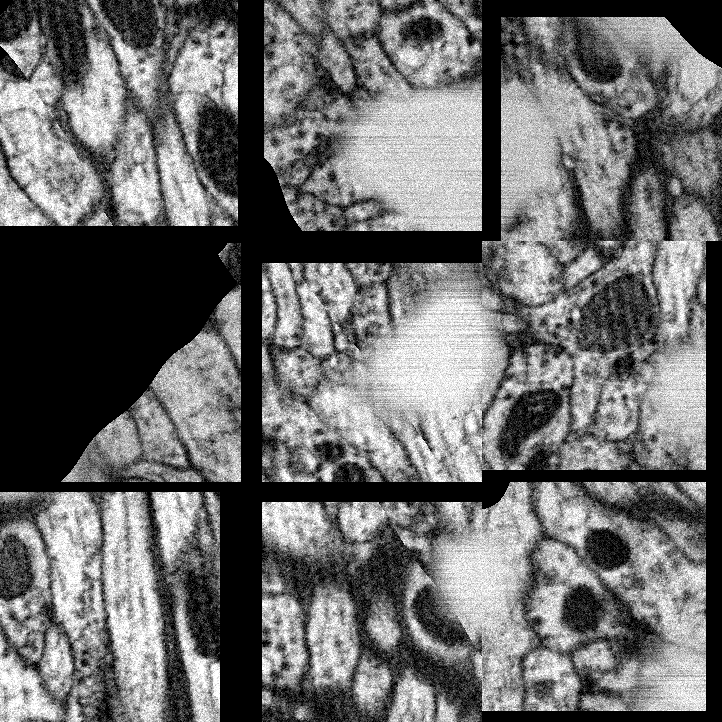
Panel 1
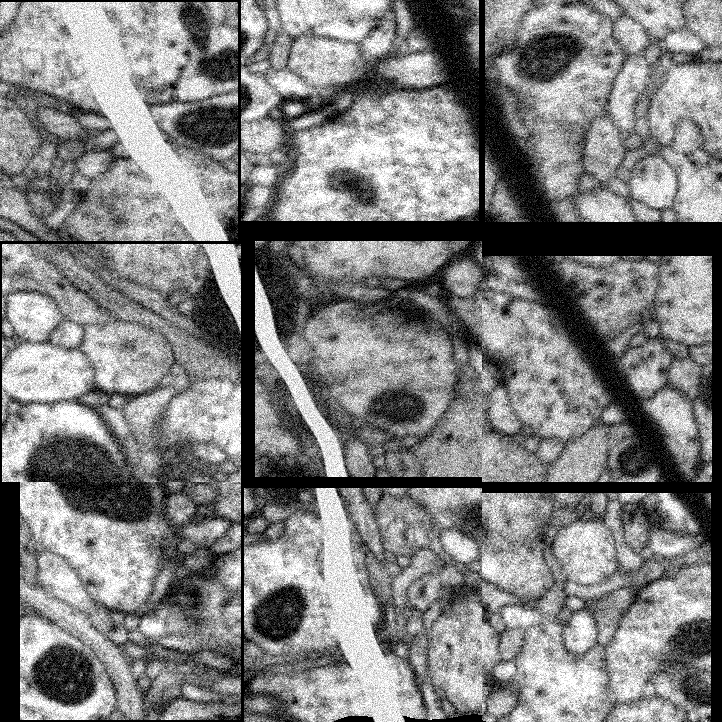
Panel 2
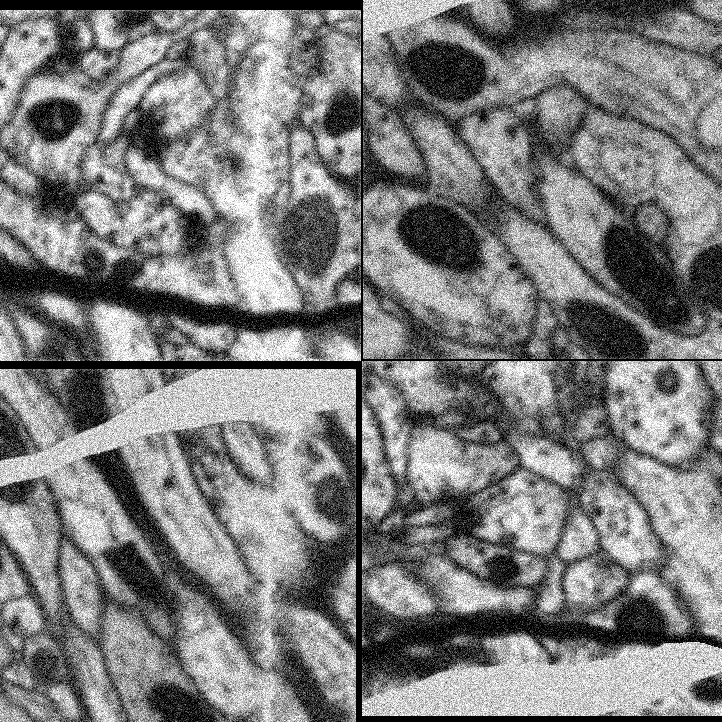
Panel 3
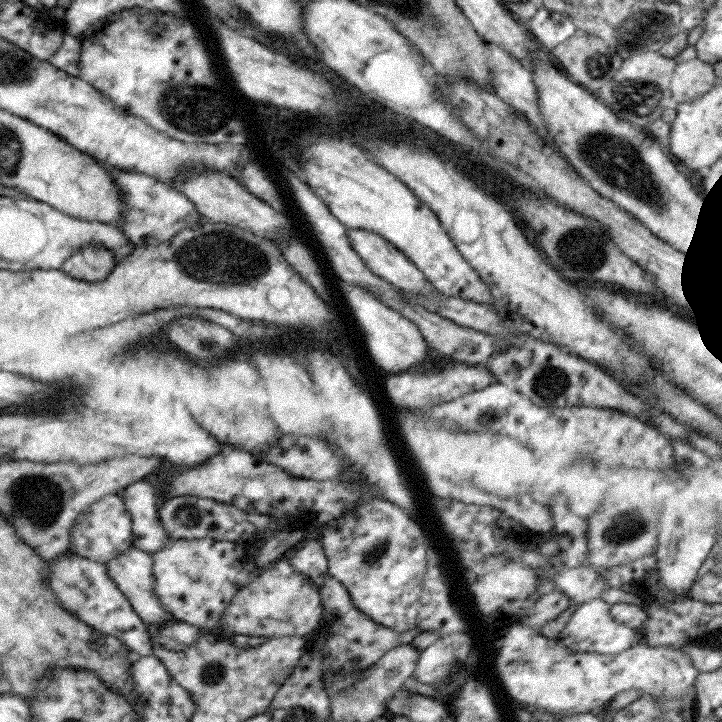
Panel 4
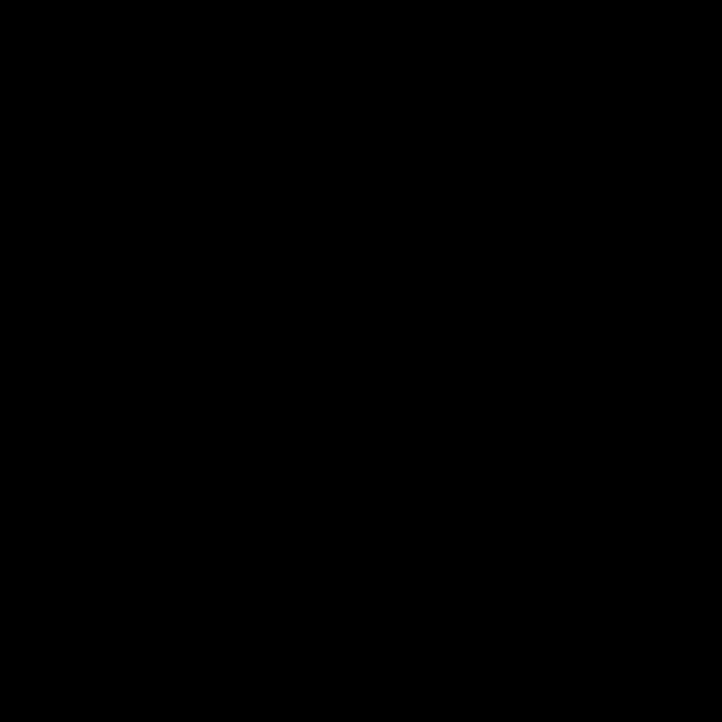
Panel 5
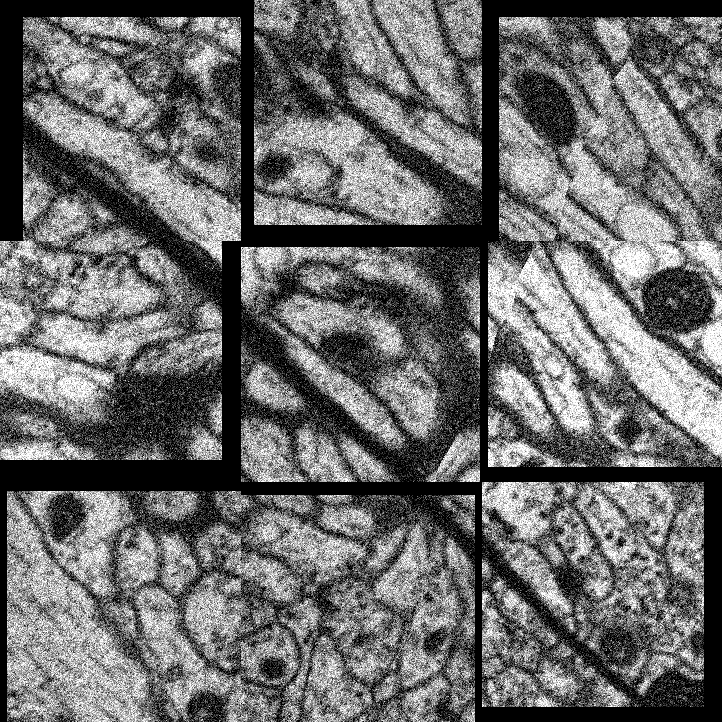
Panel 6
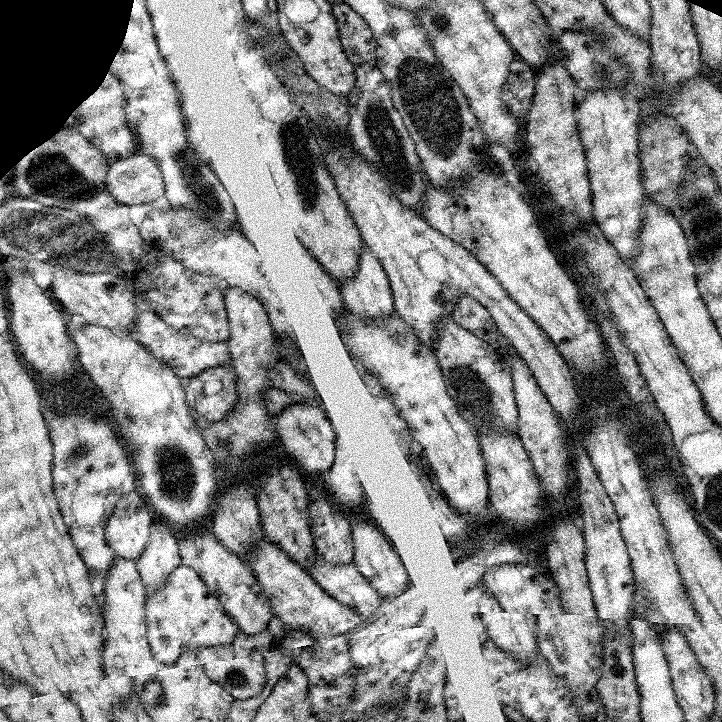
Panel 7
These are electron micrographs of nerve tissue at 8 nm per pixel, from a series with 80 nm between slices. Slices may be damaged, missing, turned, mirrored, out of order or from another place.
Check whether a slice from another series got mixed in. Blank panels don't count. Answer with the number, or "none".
2

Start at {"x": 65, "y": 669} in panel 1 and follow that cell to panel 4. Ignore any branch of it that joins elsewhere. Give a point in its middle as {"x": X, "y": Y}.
{"x": 386, "y": 261}

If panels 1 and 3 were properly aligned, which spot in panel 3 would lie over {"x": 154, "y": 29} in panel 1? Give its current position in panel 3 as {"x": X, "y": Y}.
{"x": 575, "y": 325}

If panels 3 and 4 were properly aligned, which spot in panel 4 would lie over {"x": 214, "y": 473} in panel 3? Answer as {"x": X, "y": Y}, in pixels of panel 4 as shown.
{"x": 400, "y": 214}

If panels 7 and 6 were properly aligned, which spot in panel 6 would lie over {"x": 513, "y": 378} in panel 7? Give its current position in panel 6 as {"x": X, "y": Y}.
{"x": 398, "y": 320}

